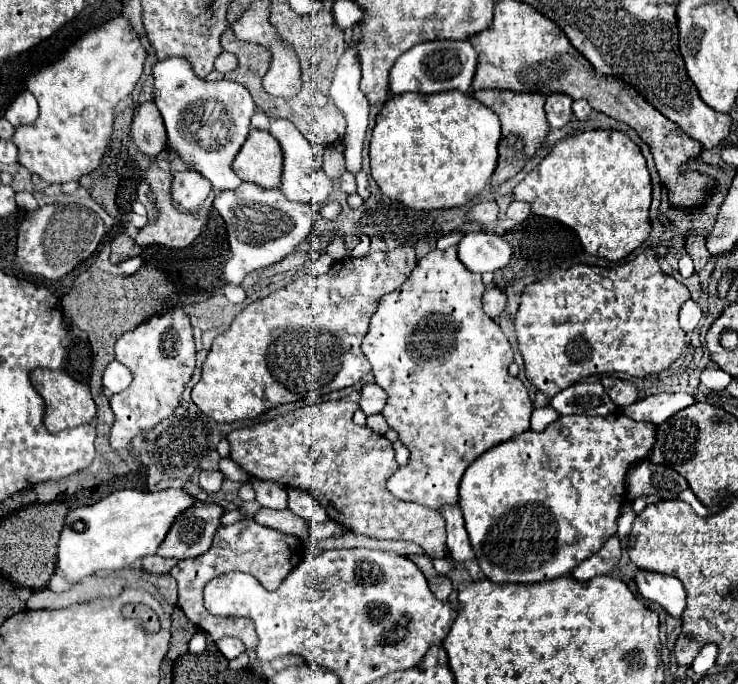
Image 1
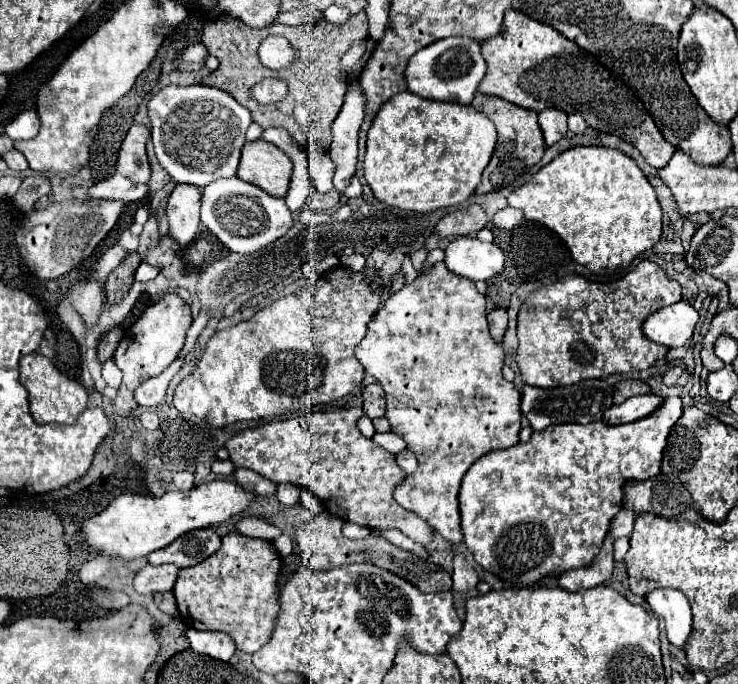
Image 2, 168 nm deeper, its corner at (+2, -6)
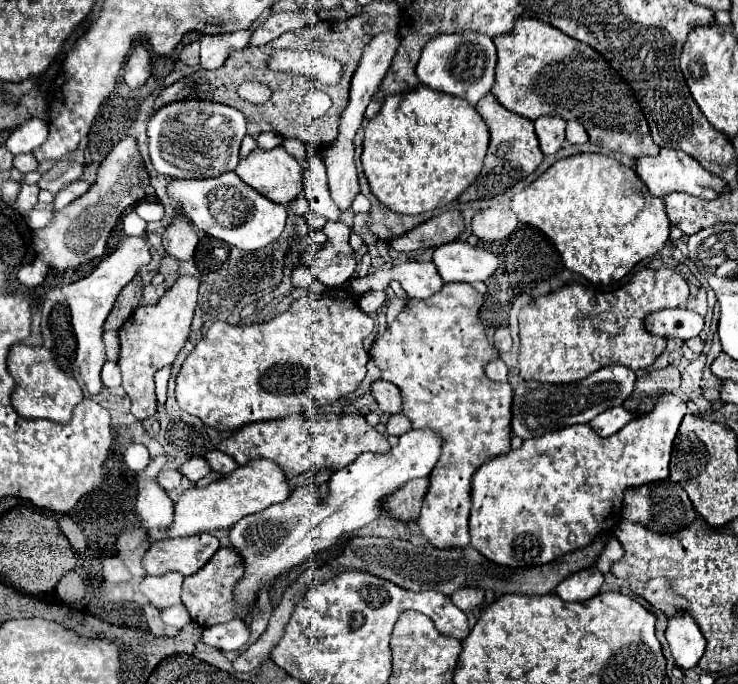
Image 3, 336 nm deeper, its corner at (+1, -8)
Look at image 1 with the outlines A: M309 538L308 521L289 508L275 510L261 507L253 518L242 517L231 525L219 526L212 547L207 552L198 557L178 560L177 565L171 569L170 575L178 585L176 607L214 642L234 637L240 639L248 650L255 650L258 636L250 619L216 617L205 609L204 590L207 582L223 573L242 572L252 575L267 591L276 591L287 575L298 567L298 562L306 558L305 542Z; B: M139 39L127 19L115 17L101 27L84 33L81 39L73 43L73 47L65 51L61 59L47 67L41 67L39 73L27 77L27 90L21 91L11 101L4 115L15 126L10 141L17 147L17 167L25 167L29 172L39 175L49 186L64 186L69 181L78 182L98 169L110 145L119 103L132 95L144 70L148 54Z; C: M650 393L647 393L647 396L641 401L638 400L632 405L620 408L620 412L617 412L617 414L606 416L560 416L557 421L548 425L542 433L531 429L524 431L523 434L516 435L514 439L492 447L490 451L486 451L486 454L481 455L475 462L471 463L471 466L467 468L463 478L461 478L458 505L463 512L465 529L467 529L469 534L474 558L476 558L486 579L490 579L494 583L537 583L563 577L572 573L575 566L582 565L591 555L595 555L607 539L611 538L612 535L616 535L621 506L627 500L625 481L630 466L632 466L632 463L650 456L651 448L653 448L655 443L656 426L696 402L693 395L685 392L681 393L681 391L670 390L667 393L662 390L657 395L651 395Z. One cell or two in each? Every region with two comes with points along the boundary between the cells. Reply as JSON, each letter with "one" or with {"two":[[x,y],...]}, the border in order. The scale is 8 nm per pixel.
{"A":{"two":[[251,518],[265,526],[270,526],[289,534],[295,534],[304,542]]},"B":{"two":[[27,89],[37,101],[37,115],[32,122],[18,124],[15,127]]},"C":{"two":[[620,412],[634,420],[652,422],[656,425]]}}

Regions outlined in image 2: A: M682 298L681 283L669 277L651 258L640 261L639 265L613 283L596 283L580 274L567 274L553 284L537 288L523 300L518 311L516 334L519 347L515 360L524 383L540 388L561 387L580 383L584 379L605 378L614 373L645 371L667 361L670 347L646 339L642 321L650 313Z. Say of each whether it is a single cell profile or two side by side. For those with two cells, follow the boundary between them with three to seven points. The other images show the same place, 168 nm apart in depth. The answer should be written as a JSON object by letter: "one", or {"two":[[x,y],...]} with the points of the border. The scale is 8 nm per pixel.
{"A":"one"}

